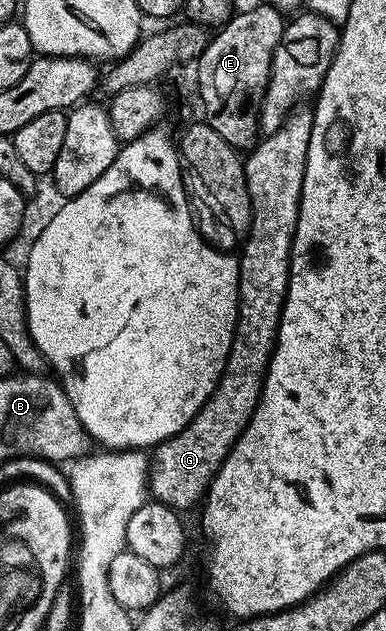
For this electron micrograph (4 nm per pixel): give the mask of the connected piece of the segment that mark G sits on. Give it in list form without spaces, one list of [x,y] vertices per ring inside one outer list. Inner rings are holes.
[[[298,104],[281,127],[264,135],[248,151],[249,158],[247,154],[244,159],[247,192],[251,192],[251,224],[243,238],[245,247],[239,253],[237,327],[225,372],[217,381],[213,395],[189,421],[187,428],[174,438],[160,442],[151,454],[148,493],[178,512],[196,507],[209,493],[213,477],[229,455],[229,449],[237,443],[237,437],[245,431],[261,399],[289,287],[289,253],[299,220],[299,200],[312,127],[313,106]]]

